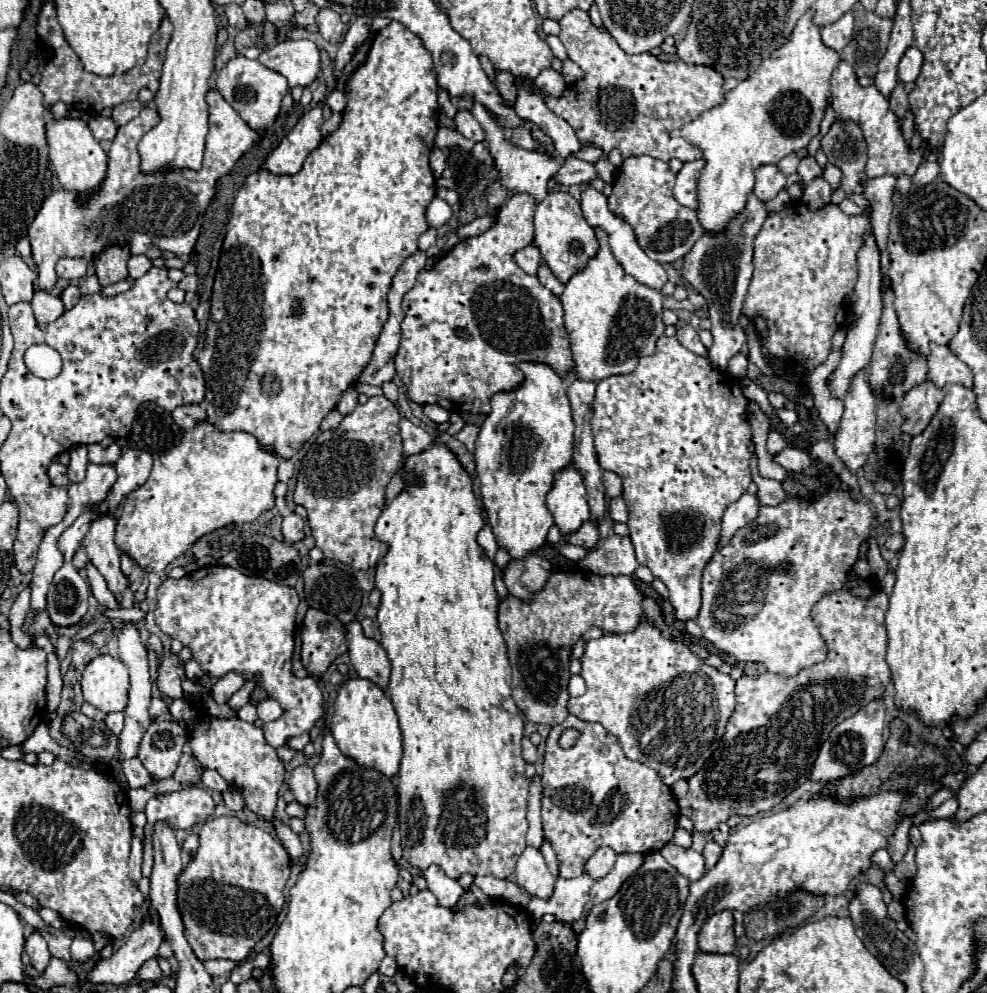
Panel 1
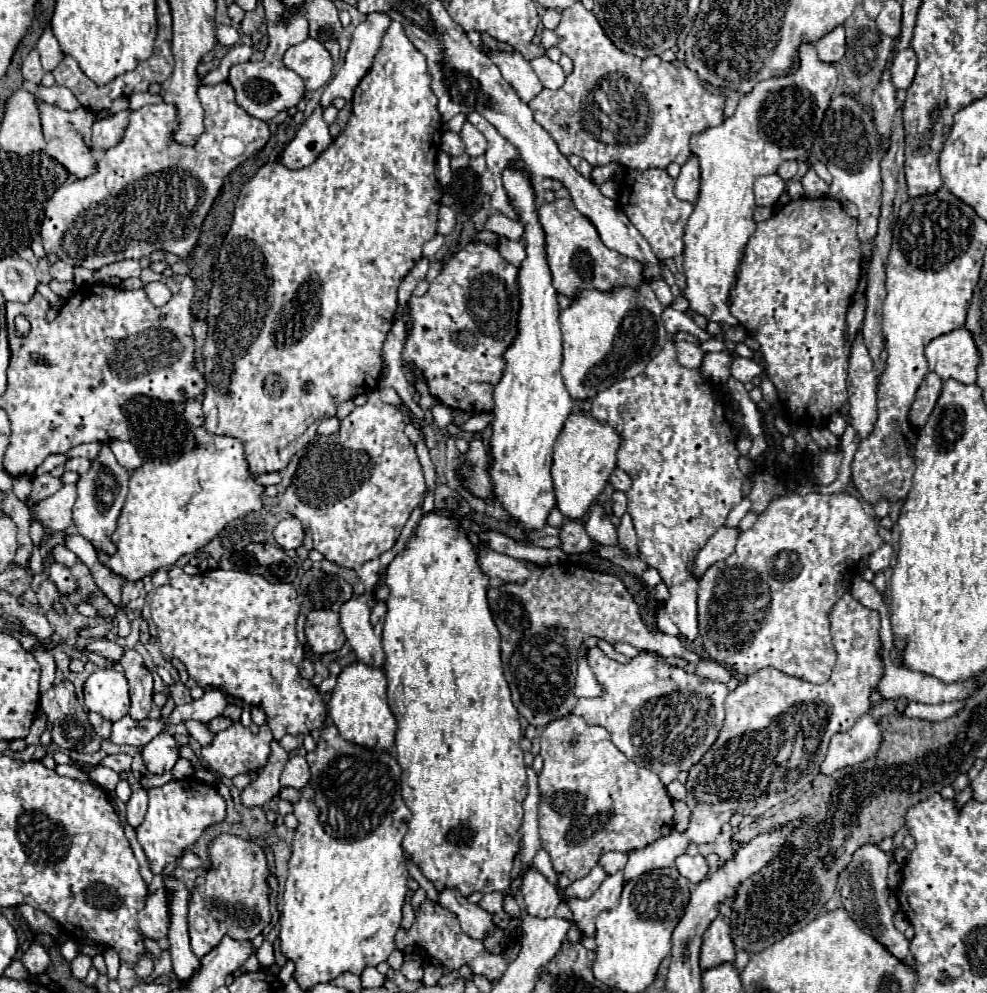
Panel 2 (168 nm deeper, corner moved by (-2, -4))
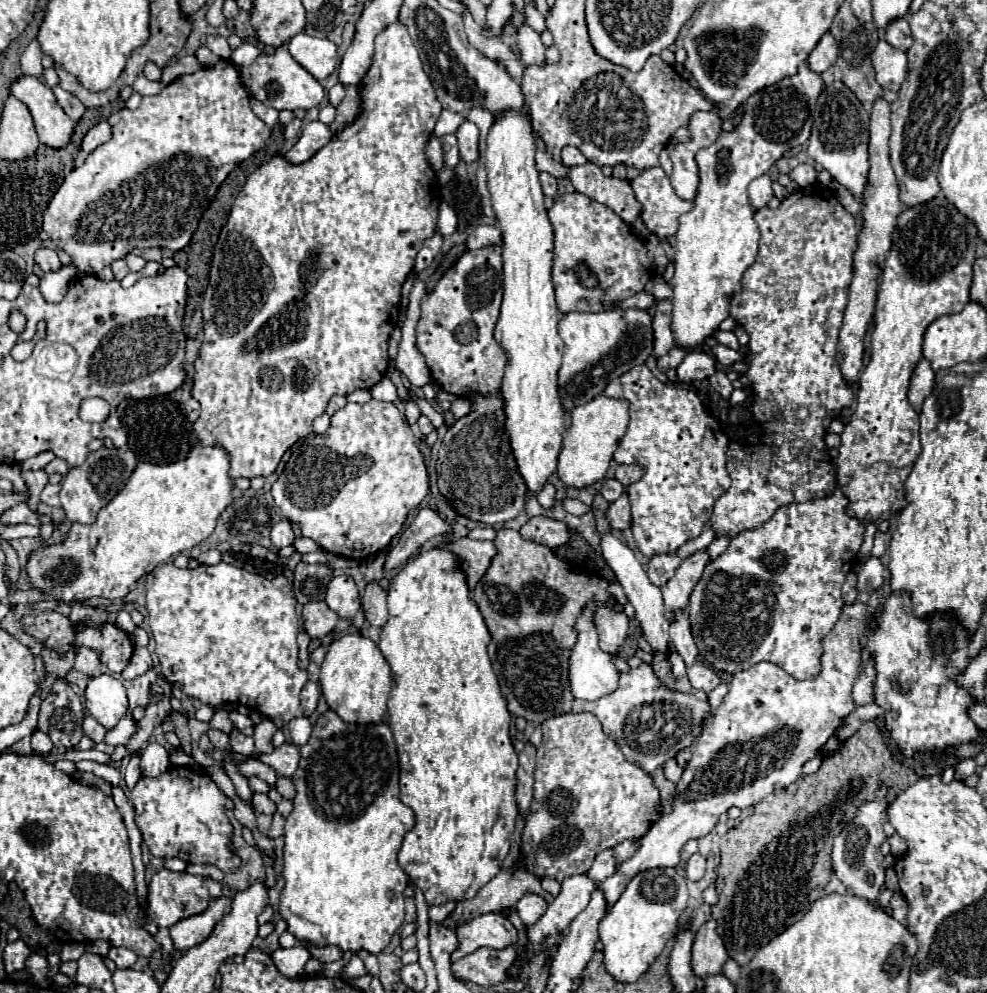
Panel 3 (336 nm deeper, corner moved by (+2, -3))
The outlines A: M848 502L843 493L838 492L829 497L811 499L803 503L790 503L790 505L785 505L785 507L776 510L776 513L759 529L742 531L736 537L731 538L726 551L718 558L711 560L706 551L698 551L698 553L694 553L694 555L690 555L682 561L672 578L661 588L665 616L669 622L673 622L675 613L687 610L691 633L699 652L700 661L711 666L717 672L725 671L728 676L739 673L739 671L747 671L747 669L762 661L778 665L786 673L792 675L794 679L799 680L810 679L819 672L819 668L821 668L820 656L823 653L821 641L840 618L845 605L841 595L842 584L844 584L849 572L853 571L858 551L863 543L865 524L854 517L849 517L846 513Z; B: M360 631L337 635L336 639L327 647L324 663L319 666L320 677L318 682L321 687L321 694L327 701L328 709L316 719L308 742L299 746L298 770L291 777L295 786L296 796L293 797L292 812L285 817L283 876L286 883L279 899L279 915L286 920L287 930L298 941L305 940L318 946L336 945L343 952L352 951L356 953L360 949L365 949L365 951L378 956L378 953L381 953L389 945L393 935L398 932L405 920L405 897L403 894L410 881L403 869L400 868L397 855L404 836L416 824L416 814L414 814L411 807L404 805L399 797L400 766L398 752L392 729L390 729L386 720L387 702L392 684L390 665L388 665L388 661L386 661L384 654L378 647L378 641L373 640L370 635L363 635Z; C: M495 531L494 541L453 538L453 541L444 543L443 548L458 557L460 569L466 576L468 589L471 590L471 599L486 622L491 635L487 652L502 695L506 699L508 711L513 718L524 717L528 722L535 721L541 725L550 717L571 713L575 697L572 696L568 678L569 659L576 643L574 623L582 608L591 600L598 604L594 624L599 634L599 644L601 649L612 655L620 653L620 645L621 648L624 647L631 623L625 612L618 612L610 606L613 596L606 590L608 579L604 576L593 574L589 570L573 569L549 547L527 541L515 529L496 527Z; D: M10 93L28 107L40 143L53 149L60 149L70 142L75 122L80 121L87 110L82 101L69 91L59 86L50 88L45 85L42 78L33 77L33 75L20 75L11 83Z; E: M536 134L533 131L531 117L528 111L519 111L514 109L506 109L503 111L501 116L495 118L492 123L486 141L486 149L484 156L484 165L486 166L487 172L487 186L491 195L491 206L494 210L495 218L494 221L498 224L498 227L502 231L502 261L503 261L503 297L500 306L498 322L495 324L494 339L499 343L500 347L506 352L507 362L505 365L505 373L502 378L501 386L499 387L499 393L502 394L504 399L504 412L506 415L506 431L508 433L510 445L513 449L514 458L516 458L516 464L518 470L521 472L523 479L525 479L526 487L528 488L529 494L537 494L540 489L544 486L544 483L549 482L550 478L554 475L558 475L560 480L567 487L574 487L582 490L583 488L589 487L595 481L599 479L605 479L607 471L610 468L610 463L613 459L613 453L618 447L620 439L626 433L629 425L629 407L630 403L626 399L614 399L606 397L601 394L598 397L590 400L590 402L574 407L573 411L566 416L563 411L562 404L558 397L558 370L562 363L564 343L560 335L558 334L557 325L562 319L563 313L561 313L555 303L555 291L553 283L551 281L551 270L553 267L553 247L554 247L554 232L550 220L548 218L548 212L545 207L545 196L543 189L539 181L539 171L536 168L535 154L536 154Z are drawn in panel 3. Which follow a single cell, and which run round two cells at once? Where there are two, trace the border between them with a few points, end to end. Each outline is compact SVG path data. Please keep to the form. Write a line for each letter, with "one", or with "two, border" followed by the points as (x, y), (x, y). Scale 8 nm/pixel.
A: two, border (711, 560), (705, 565), (701, 576), (689, 594), (687, 609)
B: two, border (328, 708), (331, 708), (346, 722), (366, 723), (385, 719)
C: two, border (493, 541), (495, 547), (494, 554), (485, 572), (473, 587), (473, 590)
D: two, border (52, 88), (55, 101), (74, 122)
E: two, border (567, 416), (566, 429), (562, 434), (561, 446), (556, 459), (557, 473)

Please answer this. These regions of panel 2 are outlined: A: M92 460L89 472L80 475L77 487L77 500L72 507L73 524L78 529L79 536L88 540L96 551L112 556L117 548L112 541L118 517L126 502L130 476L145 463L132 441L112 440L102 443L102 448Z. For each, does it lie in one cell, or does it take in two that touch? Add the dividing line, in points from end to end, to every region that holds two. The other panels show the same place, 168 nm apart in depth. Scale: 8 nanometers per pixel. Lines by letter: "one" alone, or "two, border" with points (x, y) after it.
A: two, border (109, 443), (109, 448), (115, 459), (131, 474)

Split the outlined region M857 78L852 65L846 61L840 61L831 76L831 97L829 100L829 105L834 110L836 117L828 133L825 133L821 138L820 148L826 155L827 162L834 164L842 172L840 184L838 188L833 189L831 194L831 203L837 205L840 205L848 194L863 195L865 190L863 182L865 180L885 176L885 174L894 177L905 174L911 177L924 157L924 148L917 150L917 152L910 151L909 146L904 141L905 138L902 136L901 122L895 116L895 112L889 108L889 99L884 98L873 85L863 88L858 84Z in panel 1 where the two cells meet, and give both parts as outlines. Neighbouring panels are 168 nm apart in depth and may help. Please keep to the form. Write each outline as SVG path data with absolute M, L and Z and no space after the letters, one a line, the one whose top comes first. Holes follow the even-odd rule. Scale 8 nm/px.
M840 61L831 76L831 97L829 105L838 119L853 121L861 126L864 139L867 142L868 161L866 174L871 178L885 176L900 177L902 174L911 177L918 169L924 157L924 148L912 152L902 136L901 122L895 116L895 112L889 108L889 99L884 98L876 87L863 88L858 84L858 77L852 69L852 65L846 61Z
M835 117L828 133L821 138L820 148L826 155L827 162L834 164L842 172L842 178L838 188L833 189L831 194L831 203L840 205L846 199L848 194L863 195L865 188L863 182L869 180L865 168L868 161L867 142L864 139L861 126L853 121L844 121Z

